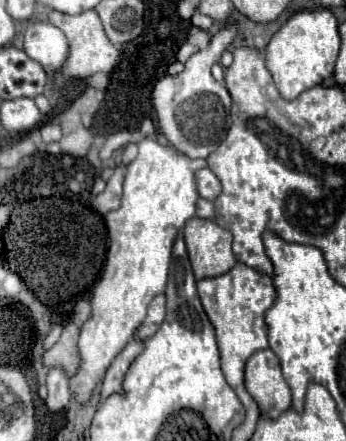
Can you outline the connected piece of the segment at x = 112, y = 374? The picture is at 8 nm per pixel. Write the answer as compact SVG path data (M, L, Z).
M133 339L117 357L115 361L111 363L111 367L107 369L107 375L103 379L103 385L101 385L101 399L107 399L109 395L121 391L121 383L123 383L123 377L129 369L129 365L137 359L137 355L143 351L143 341L141 339Z

